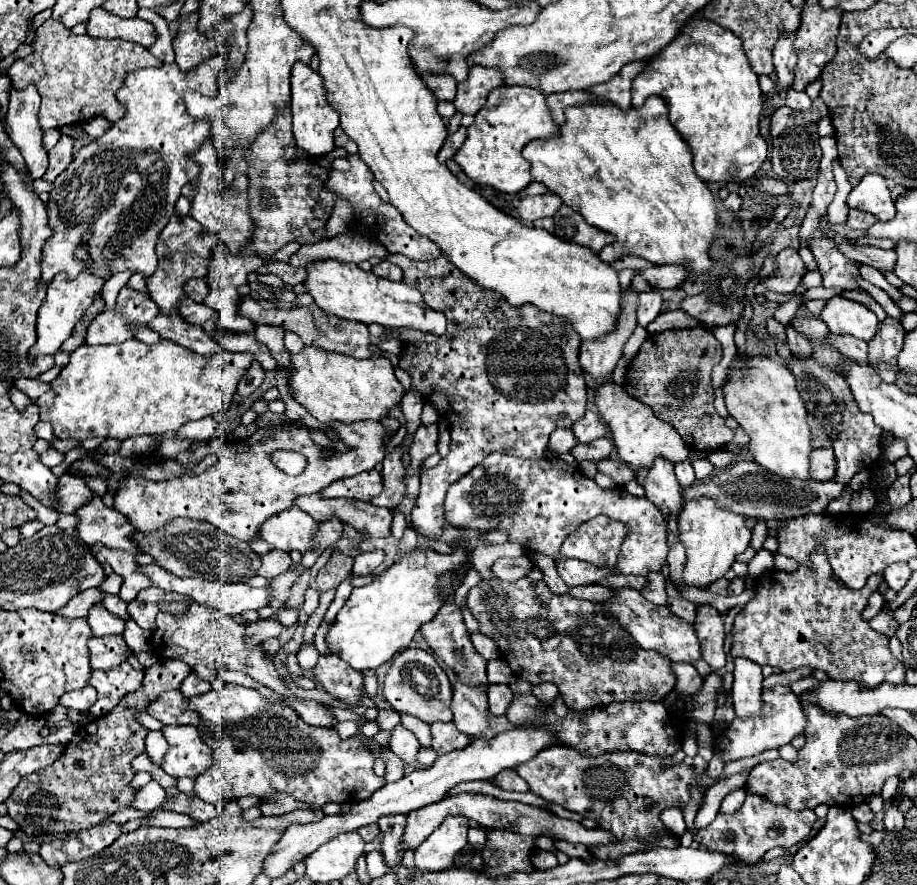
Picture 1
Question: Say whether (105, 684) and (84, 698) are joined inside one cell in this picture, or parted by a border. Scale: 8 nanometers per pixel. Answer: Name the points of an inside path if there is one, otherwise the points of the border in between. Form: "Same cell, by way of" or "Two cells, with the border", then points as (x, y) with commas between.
Two cells, with the border (88, 684), (97, 690), (97, 701), (95, 701), (95, 704), (91, 707), (90, 711)

